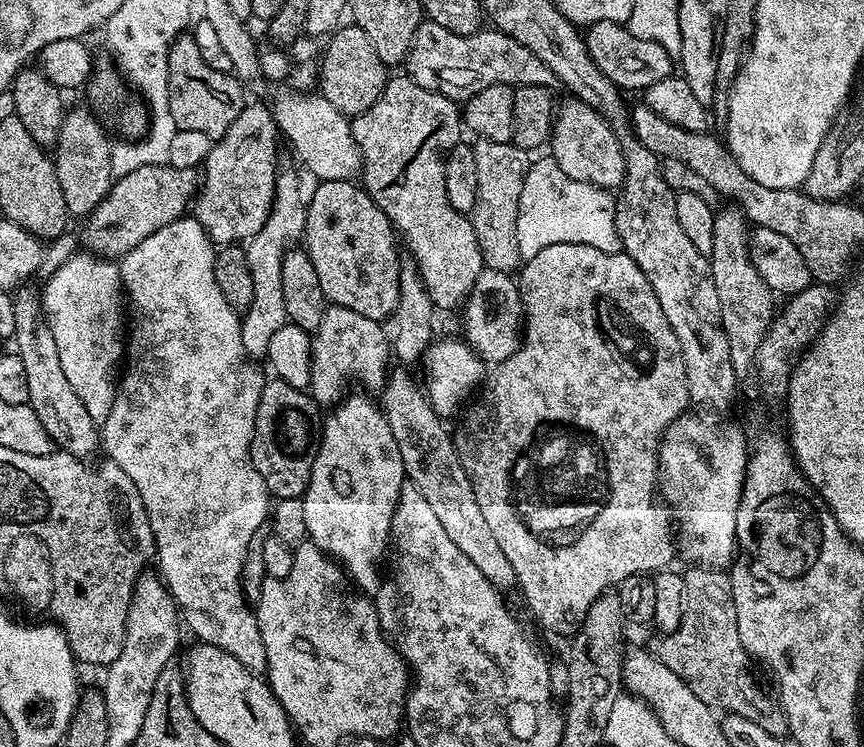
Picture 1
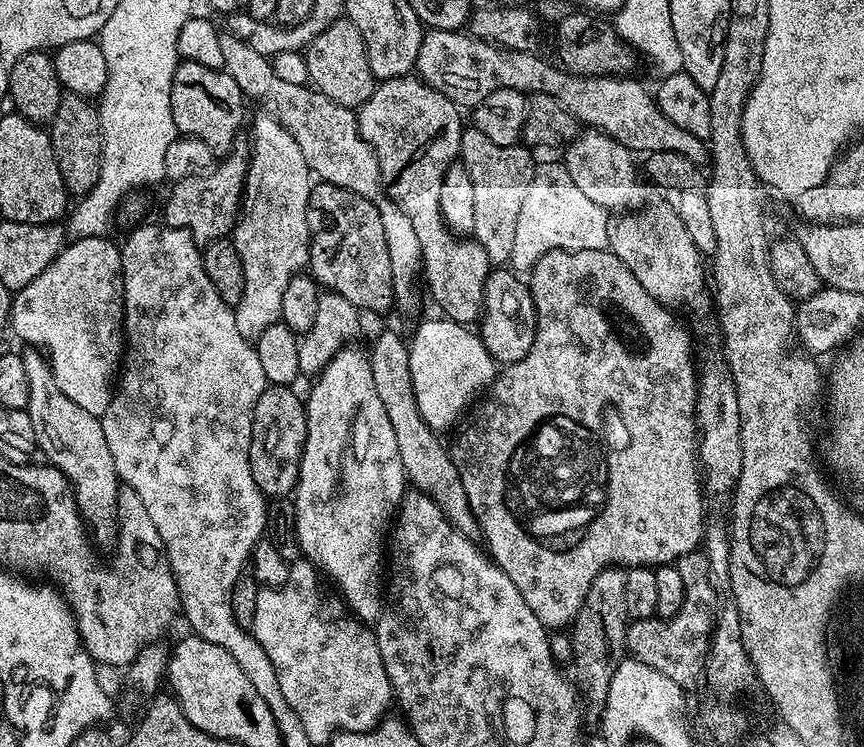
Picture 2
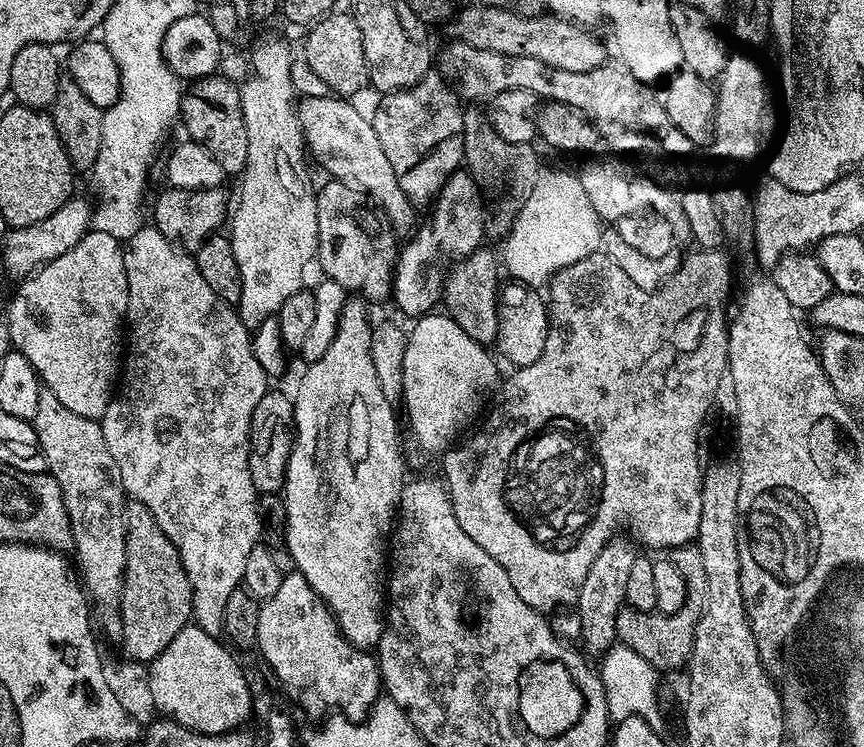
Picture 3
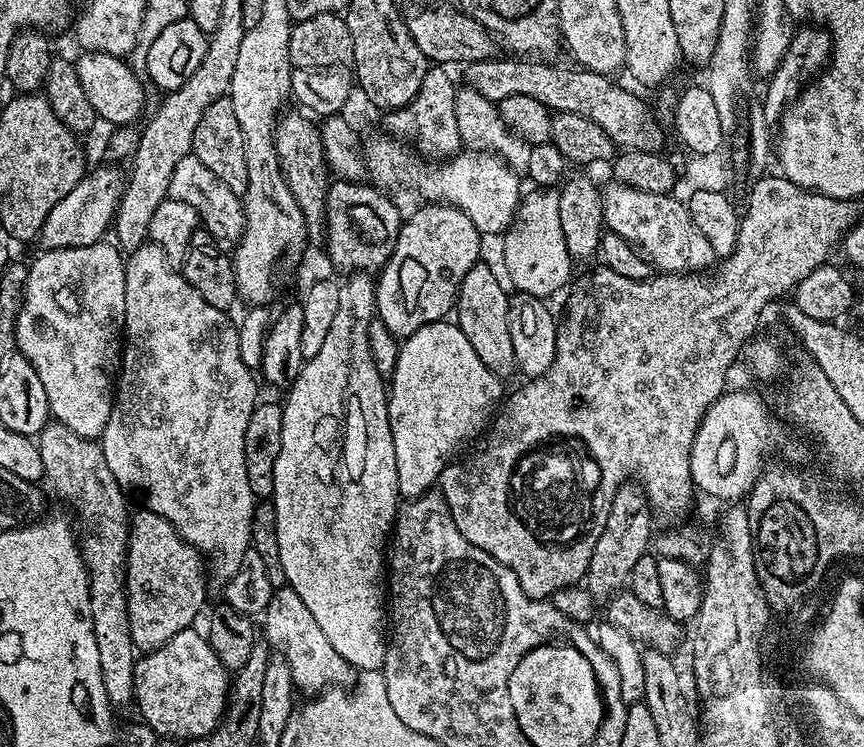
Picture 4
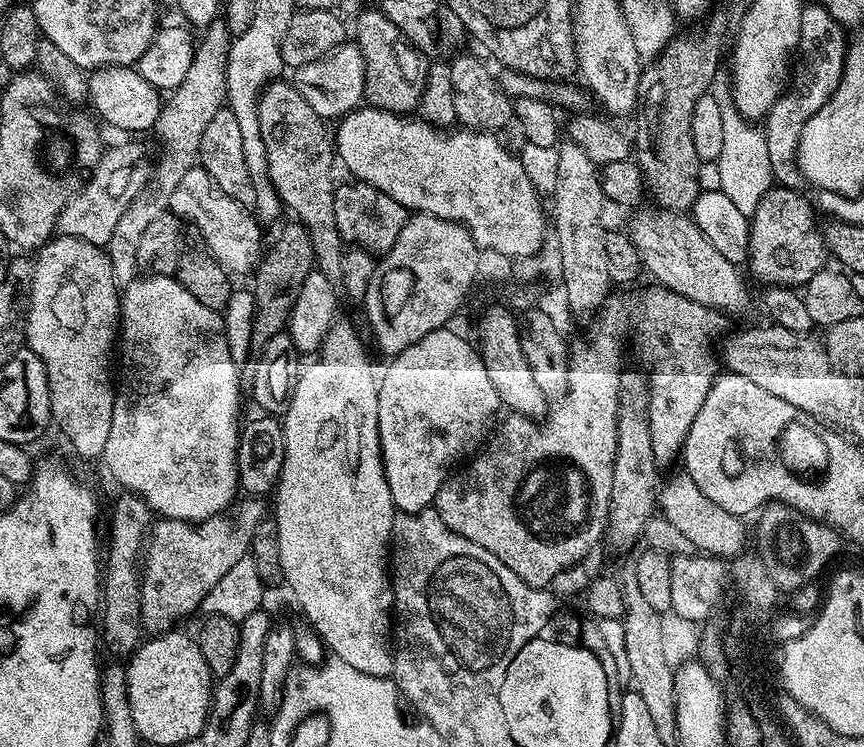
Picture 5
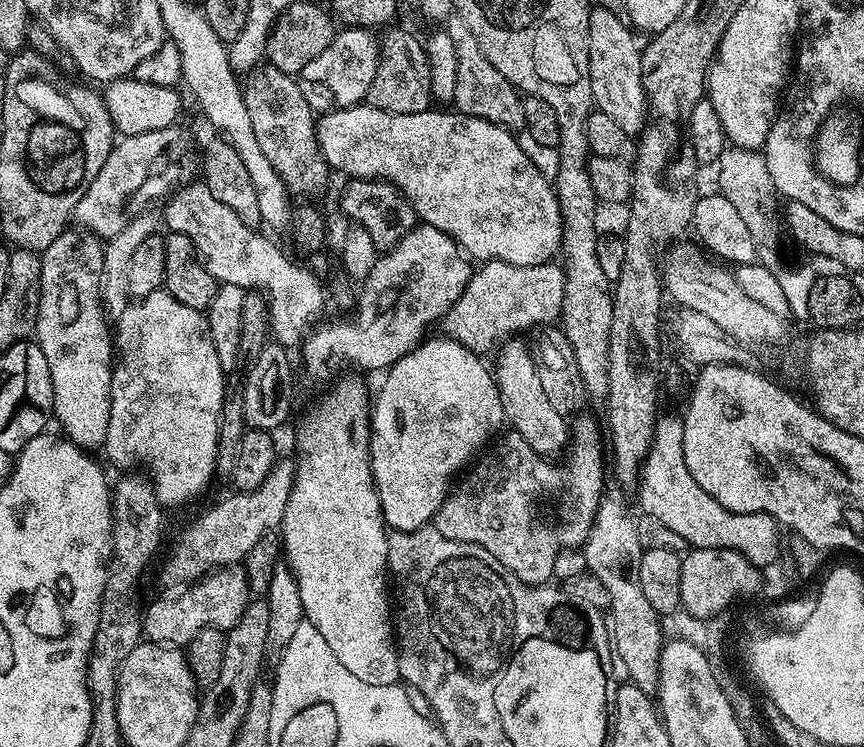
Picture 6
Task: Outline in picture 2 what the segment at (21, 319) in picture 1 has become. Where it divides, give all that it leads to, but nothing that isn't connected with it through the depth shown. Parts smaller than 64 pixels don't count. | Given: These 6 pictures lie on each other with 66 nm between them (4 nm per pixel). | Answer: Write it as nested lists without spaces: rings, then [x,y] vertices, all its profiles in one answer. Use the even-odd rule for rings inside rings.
[[[28,350],[23,353],[26,366],[26,378],[30,381],[30,402],[26,409],[30,418],[30,426],[34,426],[34,438],[44,452],[44,460],[58,469],[72,486],[72,495],[76,497],[76,508],[84,519],[84,527],[91,541],[99,548],[111,549],[116,543],[116,498],[120,493],[120,477],[116,475],[114,454],[110,454],[110,446],[106,446],[103,419],[90,410],[82,410],[54,382],[54,374],[48,365],[48,358],[40,350]]]

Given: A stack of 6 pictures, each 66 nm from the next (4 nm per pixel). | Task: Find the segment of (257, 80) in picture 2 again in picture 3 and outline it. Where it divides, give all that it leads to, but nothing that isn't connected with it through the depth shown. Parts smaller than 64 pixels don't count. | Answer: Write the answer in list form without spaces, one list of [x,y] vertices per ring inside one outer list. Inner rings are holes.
[[[329,94],[303,97],[298,104],[298,119],[307,155],[316,159],[317,166],[329,172],[327,175],[331,179],[341,180],[350,186],[350,190],[371,201],[397,237],[407,237],[417,223],[417,209],[400,189],[390,160],[382,150],[382,142],[378,142],[378,136],[366,116],[347,99]]]

